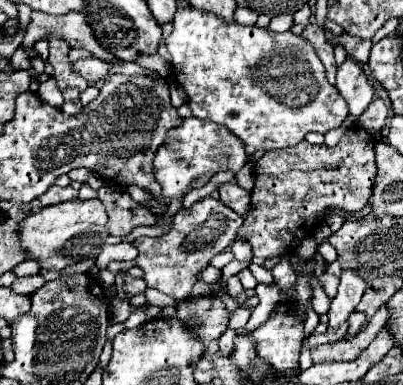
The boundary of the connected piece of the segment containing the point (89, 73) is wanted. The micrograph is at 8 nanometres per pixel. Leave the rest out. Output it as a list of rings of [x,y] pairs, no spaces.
[[[90,57],[90,59],[80,59],[74,63],[74,69],[88,81],[88,83],[96,83],[100,79],[106,77],[108,73],[108,65],[96,57]]]

